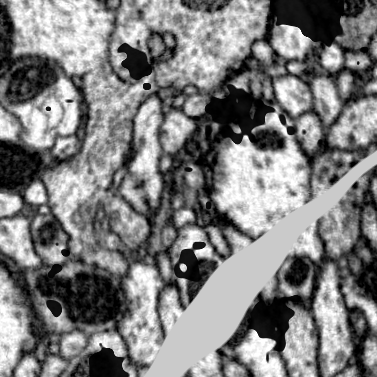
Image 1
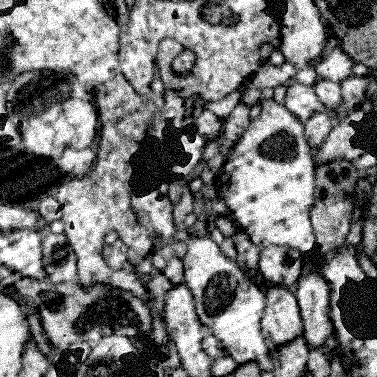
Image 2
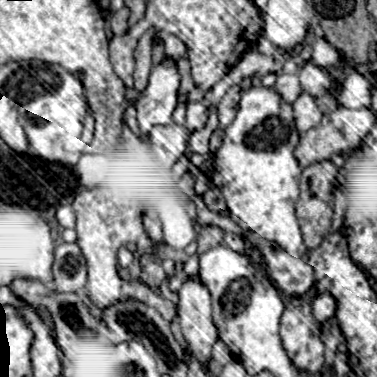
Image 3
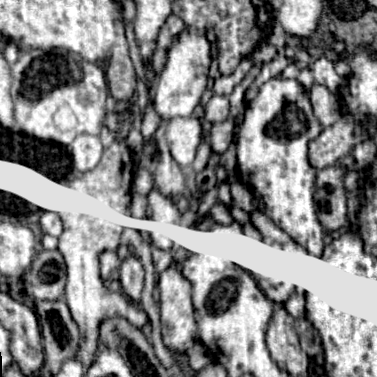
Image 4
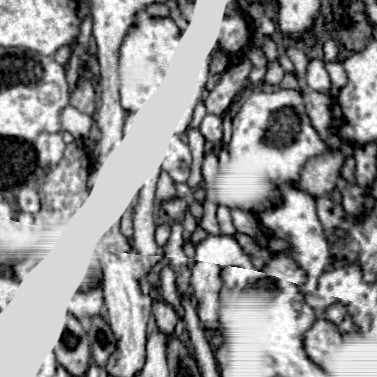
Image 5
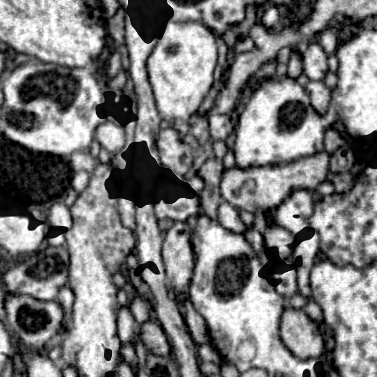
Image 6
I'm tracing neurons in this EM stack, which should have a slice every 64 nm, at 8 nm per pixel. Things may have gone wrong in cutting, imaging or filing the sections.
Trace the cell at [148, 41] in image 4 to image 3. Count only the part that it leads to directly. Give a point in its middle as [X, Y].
[137, 5]

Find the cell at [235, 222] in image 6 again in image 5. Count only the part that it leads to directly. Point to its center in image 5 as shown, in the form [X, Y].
[224, 214]

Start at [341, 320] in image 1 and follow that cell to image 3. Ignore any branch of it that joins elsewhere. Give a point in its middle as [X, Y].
[324, 306]

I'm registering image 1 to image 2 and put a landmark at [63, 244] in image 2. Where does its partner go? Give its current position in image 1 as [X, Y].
[50, 227]

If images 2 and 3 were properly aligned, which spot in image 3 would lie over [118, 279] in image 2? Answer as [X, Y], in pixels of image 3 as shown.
[132, 286]

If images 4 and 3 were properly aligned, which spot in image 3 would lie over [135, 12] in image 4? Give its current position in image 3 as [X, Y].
[114, 20]

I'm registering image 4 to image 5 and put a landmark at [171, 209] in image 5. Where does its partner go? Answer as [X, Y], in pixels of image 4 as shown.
[175, 196]

